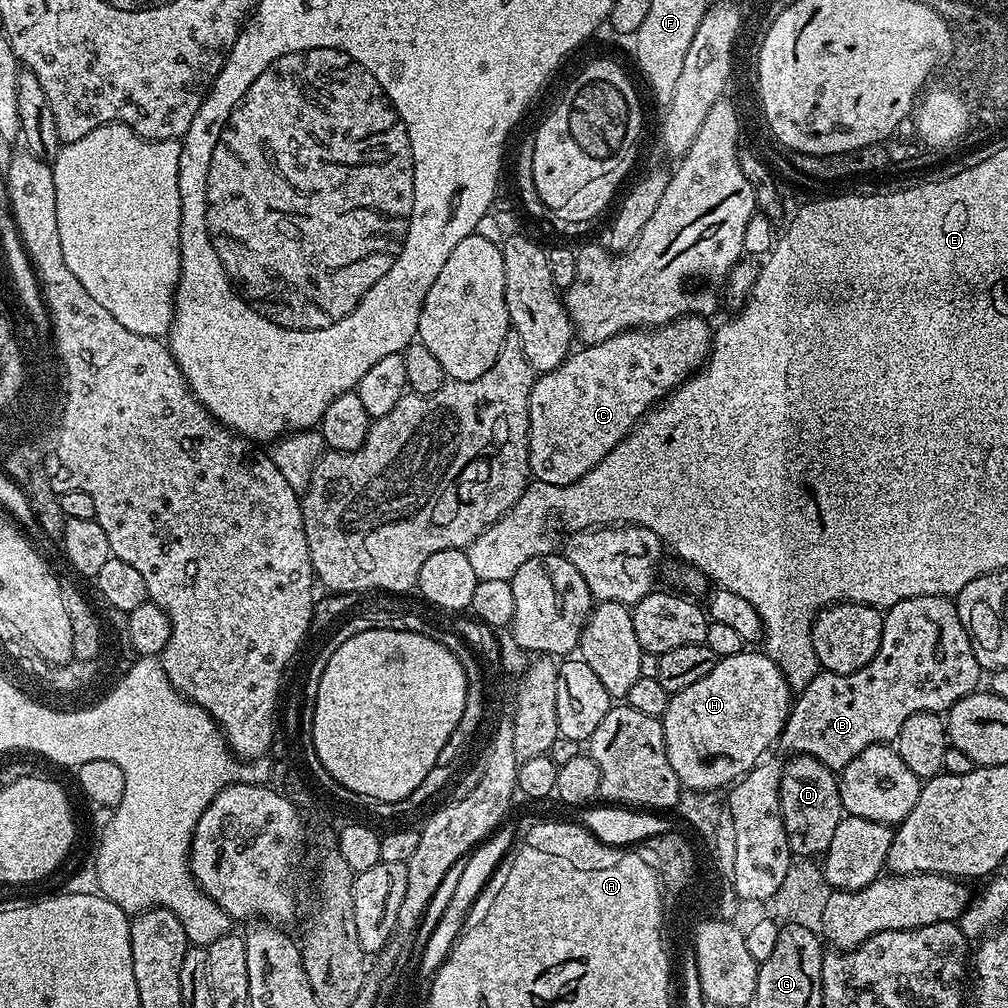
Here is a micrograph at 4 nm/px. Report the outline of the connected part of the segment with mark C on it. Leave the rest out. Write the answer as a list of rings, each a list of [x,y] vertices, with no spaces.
[[[683,316],[677,320],[671,320],[668,324],[657,324],[654,328],[634,328],[626,332],[620,332],[617,336],[606,338],[597,344],[589,344],[581,347],[579,350],[573,351],[568,359],[563,360],[557,368],[537,375],[534,386],[530,390],[530,402],[528,403],[528,470],[535,479],[553,484],[561,488],[570,482],[574,482],[578,478],[582,478],[582,474],[586,474],[594,466],[598,466],[598,462],[602,462],[602,458],[606,458],[606,454],[610,454],[610,450],[614,450],[614,446],[618,446],[618,442],[622,442],[627,438],[629,432],[639,424],[641,418],[648,413],[648,409],[659,405],[669,394],[676,391],[689,376],[693,376],[695,372],[699,372],[704,366],[708,353],[712,350],[713,329],[708,329],[709,321],[703,316]]]

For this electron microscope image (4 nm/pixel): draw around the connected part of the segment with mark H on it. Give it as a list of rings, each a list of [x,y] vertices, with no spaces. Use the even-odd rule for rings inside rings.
[[[745,650],[736,656],[722,656],[717,659],[714,670],[710,670],[710,674],[706,674],[706,678],[701,678],[699,682],[694,682],[691,686],[686,686],[686,690],[671,693],[668,705],[662,717],[664,725],[664,741],[666,742],[666,758],[670,758],[670,766],[674,770],[674,774],[678,774],[681,784],[685,780],[688,782],[684,785],[685,789],[692,792],[709,792],[711,793],[717,784],[724,781],[733,785],[740,777],[746,775],[755,764],[761,763],[765,759],[764,751],[768,747],[775,745],[780,739],[780,731],[784,729],[784,724],[788,720],[788,709],[792,707],[793,697],[790,695],[789,689],[786,687],[783,676],[776,669],[776,664],[760,650]]]

